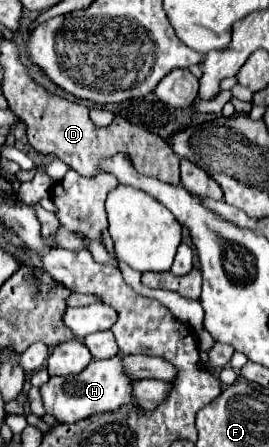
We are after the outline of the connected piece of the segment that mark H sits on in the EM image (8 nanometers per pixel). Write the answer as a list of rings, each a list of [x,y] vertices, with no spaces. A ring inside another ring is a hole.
[[[123,353],[105,359],[105,361],[91,361],[81,373],[69,377],[51,377],[49,383],[41,387],[45,411],[61,423],[77,423],[91,415],[111,413],[123,405],[133,405],[141,409],[137,399],[133,397],[133,379],[127,375],[123,367]]]

